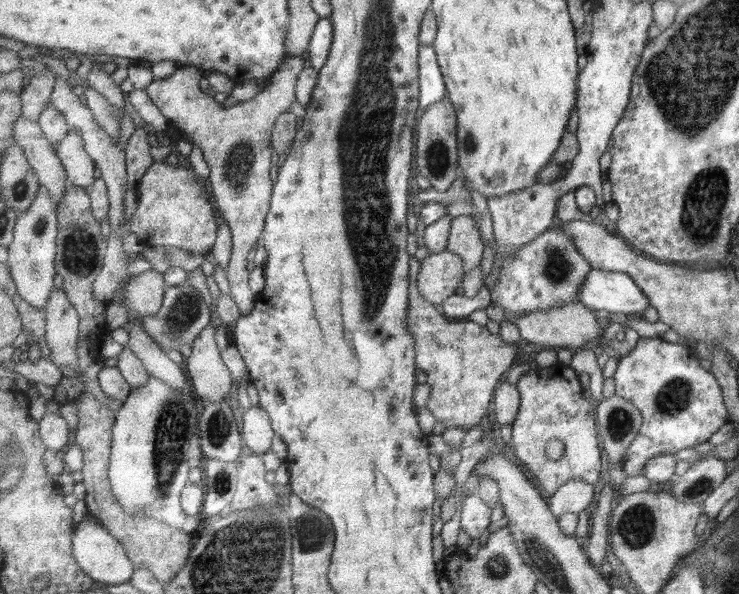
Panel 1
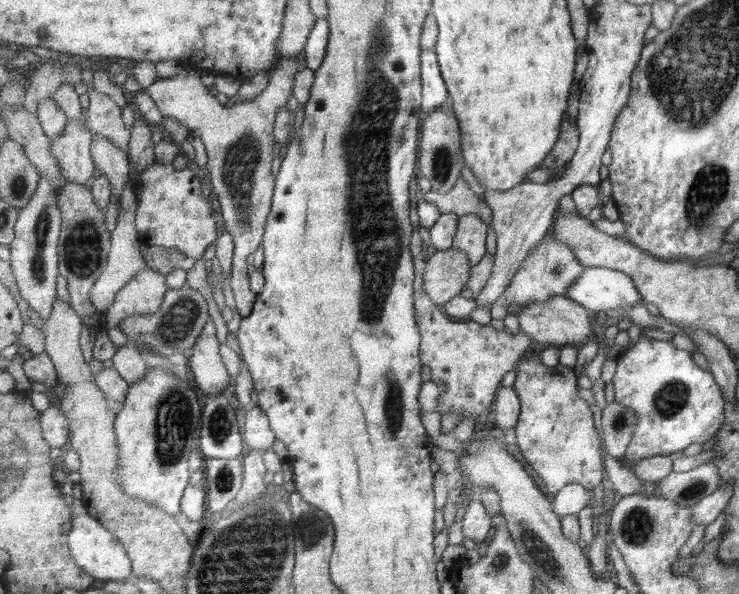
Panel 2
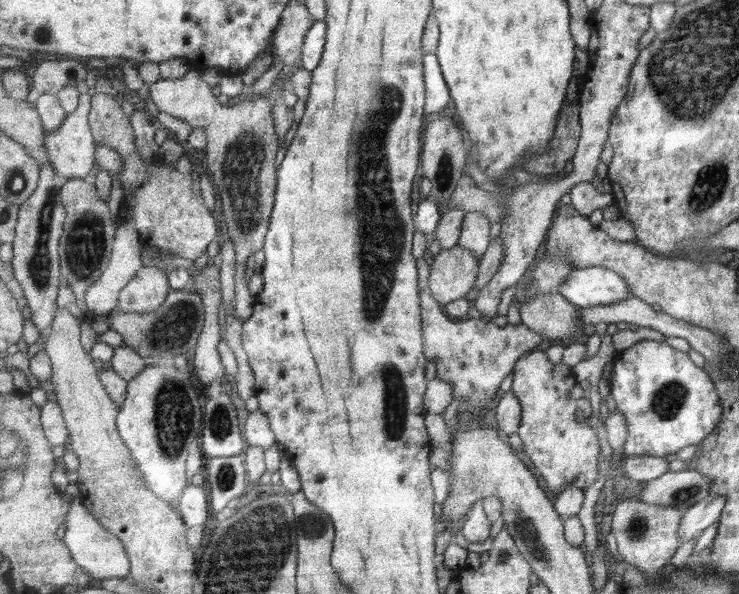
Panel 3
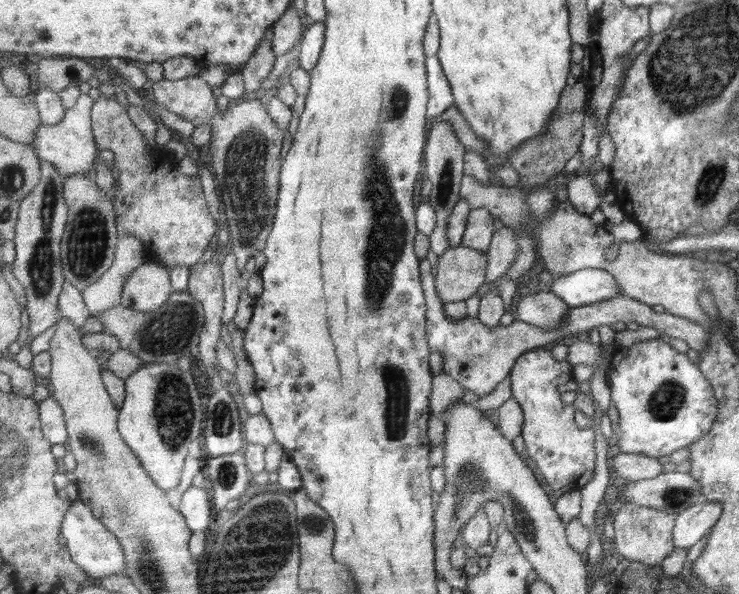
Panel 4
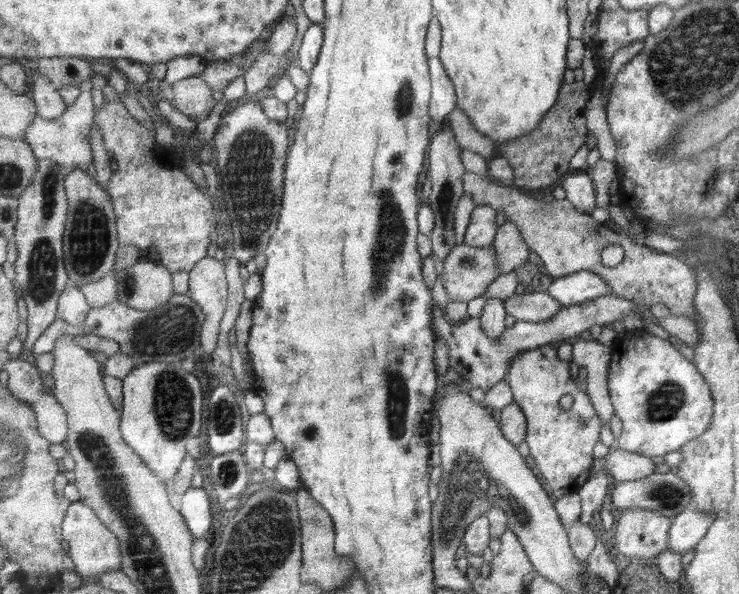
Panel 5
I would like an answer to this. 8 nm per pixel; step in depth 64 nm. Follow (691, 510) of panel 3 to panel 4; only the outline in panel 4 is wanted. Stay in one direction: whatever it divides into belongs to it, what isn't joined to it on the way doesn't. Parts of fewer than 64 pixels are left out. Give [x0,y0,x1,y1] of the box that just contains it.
[674,501,722,549]

